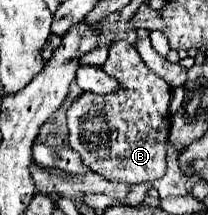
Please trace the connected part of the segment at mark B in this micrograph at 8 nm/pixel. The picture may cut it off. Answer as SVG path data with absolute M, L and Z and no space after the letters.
M126 40L111 46L103 68L119 82L119 90L107 96L85 92L71 104L67 110L69 146L105 180L141 184L165 176L171 86L143 66L139 53Z

